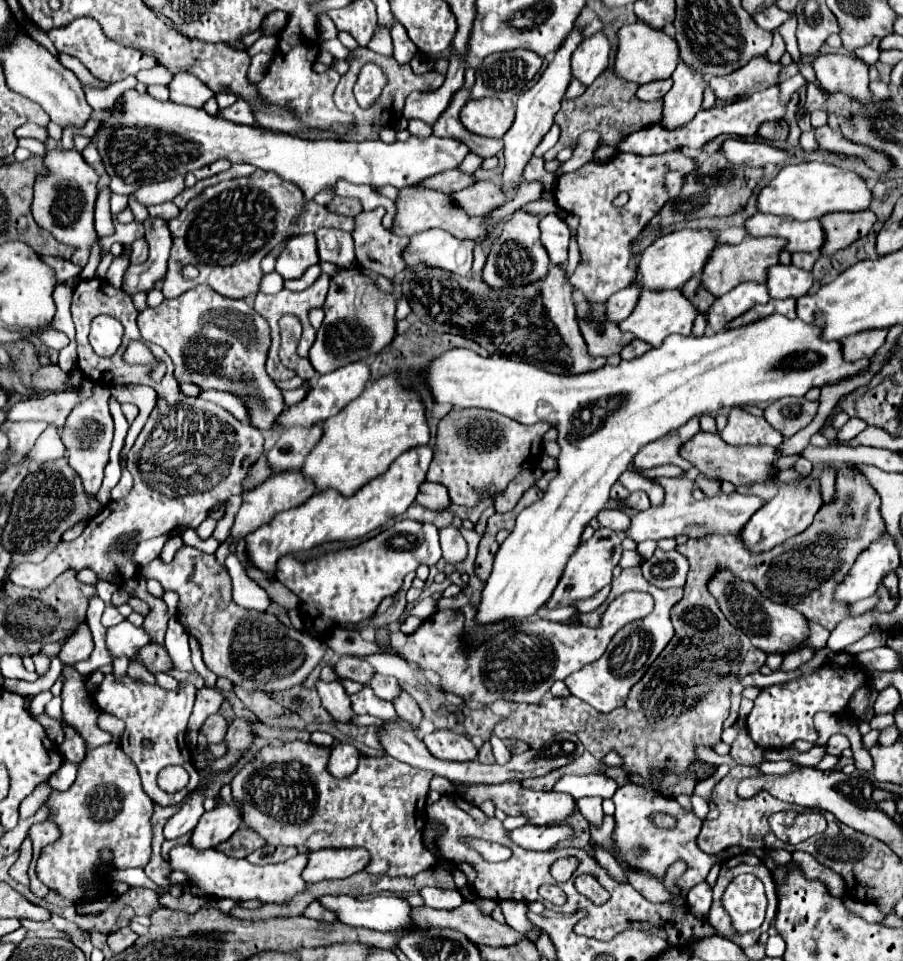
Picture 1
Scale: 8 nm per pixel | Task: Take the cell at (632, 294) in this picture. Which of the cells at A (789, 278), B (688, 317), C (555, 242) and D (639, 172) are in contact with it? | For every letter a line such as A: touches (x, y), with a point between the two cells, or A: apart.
A: apart
B: touches (632, 308)
C: apart
D: touches (619, 290)

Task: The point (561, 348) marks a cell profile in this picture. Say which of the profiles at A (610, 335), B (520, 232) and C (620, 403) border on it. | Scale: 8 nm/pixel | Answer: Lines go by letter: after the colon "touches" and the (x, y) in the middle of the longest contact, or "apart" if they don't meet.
A: touches (579, 329)
B: touches (513, 286)
C: touches (548, 370)

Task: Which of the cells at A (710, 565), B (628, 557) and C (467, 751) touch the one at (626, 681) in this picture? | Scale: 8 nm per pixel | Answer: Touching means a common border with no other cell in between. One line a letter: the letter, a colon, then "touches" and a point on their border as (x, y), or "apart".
A: touches (644, 672)
B: touches (631, 566)
C: apart

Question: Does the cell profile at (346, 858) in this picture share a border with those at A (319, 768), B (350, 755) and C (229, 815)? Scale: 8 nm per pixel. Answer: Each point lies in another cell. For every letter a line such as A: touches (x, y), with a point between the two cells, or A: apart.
A: touches (347, 847)
B: apart
C: apart

